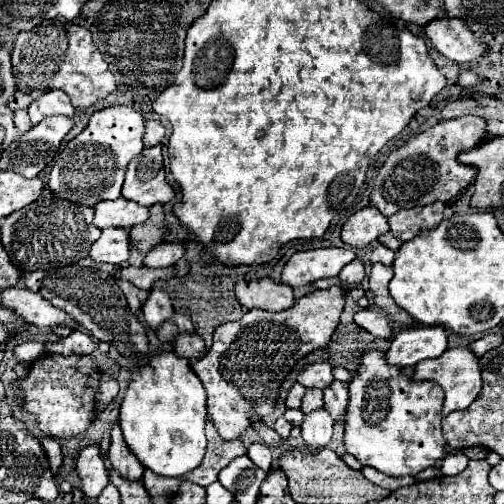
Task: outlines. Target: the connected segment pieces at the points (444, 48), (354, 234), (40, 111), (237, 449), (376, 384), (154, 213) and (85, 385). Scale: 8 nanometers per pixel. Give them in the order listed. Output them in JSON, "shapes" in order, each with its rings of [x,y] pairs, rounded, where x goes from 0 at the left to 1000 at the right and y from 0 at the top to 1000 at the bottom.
{"shapes":[[[[865,36],[841,52],[841,67],[857,79],[861,95],[901,119],[933,123],[964,103],[964,87],[940,71],[940,63],[917,52],[913,36]]],[[[718,413],[679,448],[679,476],[702,492],[726,492],[766,460],[770,433],[750,413]]],[[[99,179],[91,187],[83,187],[75,198],[67,198],[56,214],[60,238],[63,246],[79,246],[83,238],[99,234],[99,230],[147,230],[147,210],[139,202],[139,194],[123,183],[123,179]]],[[[417,833],[409,837],[409,869],[413,869],[413,889],[409,889],[409,905],[405,905],[401,921],[369,944],[373,952],[381,952],[385,960],[397,960],[405,968],[433,952],[433,940],[440,929],[448,929],[468,905],[480,905],[488,897],[480,877],[472,877],[472,873],[448,877],[448,873],[433,869],[433,857],[425,853],[425,845],[417,845]]],[[[734,694],[718,706],[710,726],[710,742],[694,758],[694,790],[690,790],[690,825],[687,825],[687,857],[683,881],[687,893],[722,925],[738,925],[766,944],[825,944],[829,937],[865,925],[881,905],[885,877],[877,869],[877,798],[881,782],[861,758],[821,758],[810,746],[798,746],[794,730],[770,726],[762,714],[762,694]]],[[[306,405],[298,409],[298,433],[286,444],[274,444],[258,456],[258,480],[274,500],[290,504],[294,496],[321,480],[325,456],[329,456],[325,417],[317,405]]],[[[87,702],[67,714],[48,750],[28,754],[28,794],[48,817],[71,825],[71,841],[87,865],[127,873],[163,861],[198,821],[194,813],[194,770],[206,734],[194,726],[183,702]]]]}

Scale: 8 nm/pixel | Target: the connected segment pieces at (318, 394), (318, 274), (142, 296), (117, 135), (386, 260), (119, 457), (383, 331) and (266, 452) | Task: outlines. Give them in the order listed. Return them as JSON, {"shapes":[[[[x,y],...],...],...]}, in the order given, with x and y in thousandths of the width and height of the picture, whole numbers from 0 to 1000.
{"shapes":[[[[607,774],[607,786],[599,790],[599,806],[595,813],[603,821],[615,821],[615,817],[627,817],[643,806],[643,794],[639,794],[639,774]]],[[[627,492],[583,500],[560,536],[560,563],[579,571],[619,567],[635,552],[663,552],[675,536],[702,516],[706,504],[694,492]]],[[[234,560],[234,567],[242,571],[242,579],[246,579],[246,587],[254,591],[254,603],[258,603],[258,615],[278,631],[282,627],[282,603],[290,599],[290,591],[298,587],[298,579],[294,575],[278,575],[278,571],[270,571],[266,563],[258,563],[258,560]]],[[[226,210],[226,214],[187,222],[175,250],[147,278],[139,278],[131,290],[123,290],[115,298],[115,306],[107,310],[107,329],[103,329],[99,349],[95,349],[99,381],[111,393],[127,393],[127,397],[139,397],[139,401],[151,401],[163,409],[187,409],[202,397],[230,397],[238,389],[250,329],[286,294],[282,266],[286,266],[286,234],[278,222],[270,222],[258,210]]],[[[746,484],[746,492],[738,496],[734,504],[734,520],[746,524],[746,520],[758,520],[762,528],[778,528],[782,520],[782,500],[774,500],[774,492],[758,488],[758,484]]],[[[234,841],[222,845],[222,881],[218,881],[218,893],[214,893],[214,913],[218,913],[218,929],[226,937],[234,937],[246,952],[258,952],[258,956],[274,956],[282,952],[282,921],[270,917],[266,901],[258,901],[258,893],[250,893],[250,877],[242,869],[242,853]]],[[[710,615],[702,623],[702,639],[714,651],[742,663],[746,671],[770,671],[774,659],[778,659],[770,631],[758,619],[746,619],[746,615]]],[[[496,881],[492,889],[492,909],[512,925],[520,929],[524,937],[536,937],[540,933],[540,897],[528,881]]]]}

